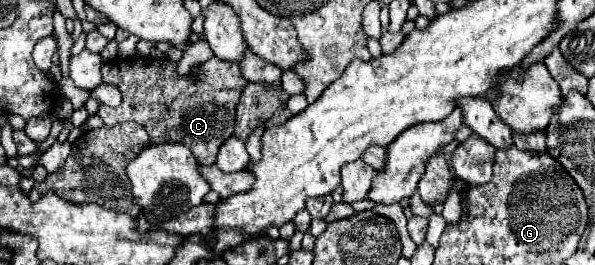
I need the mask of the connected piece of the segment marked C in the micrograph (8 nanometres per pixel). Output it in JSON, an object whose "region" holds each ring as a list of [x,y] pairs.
{"region":[[[138,55],[130,59],[114,59],[102,65],[102,79],[104,83],[116,85],[122,93],[122,103],[118,107],[100,103],[98,115],[104,125],[114,127],[116,123],[136,121],[146,129],[152,145],[182,143],[190,147],[202,165],[212,165],[220,145],[232,135],[236,105],[248,83],[236,63],[222,63],[216,57],[200,63],[196,71],[188,75],[180,75],[176,63],[170,59]]]}

